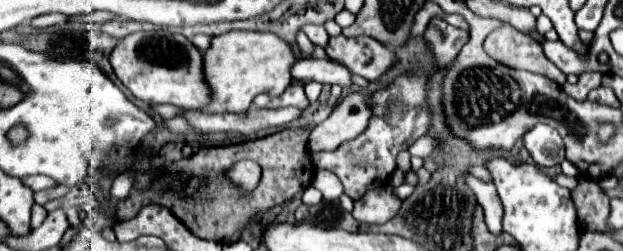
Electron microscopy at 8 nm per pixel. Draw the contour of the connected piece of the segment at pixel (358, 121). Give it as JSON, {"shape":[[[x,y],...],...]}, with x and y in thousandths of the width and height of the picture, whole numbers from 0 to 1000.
{"shape":[[[559,375],[536,446],[510,494],[494,550],[498,606],[536,598],[543,574],[571,550],[591,502],[594,430],[587,422],[587,382]]]}

